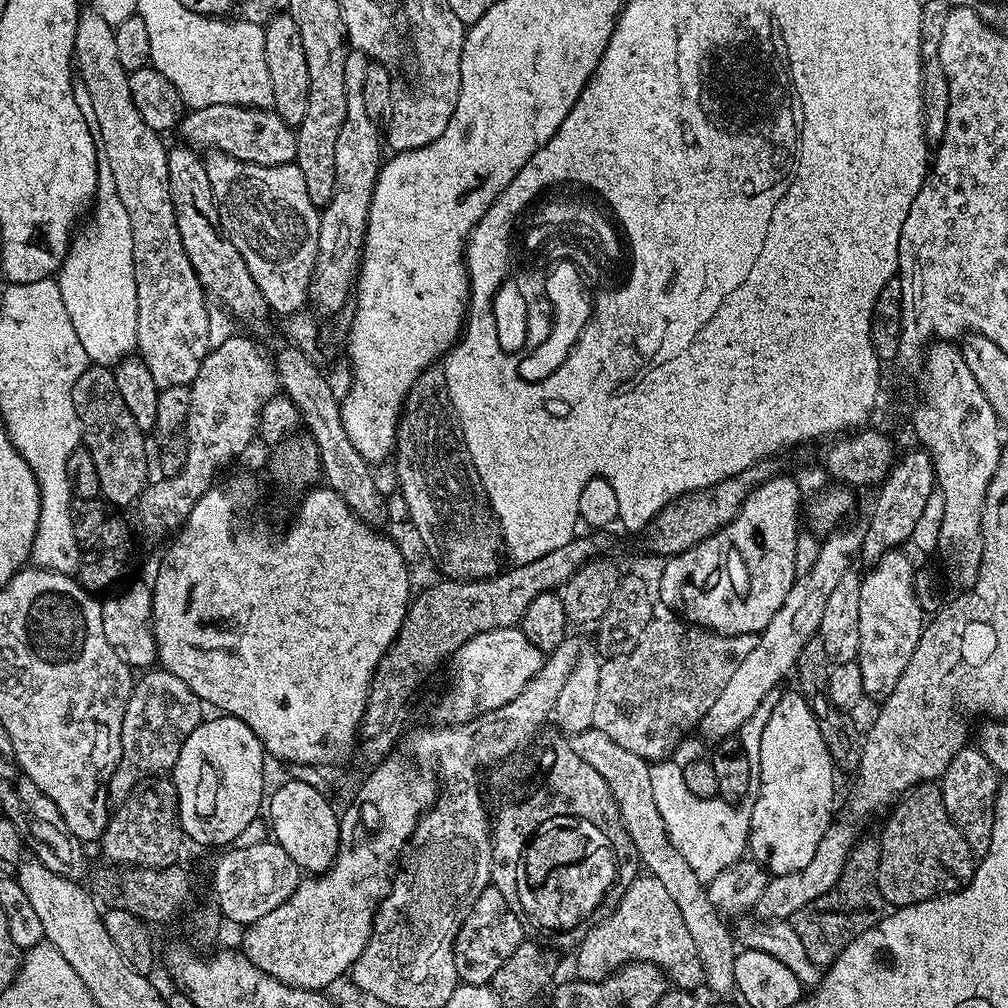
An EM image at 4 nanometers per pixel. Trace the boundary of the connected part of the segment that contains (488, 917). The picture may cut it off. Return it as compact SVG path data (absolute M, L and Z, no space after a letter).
M494 886L483 888L474 906L466 914L454 942L454 966L458 970L460 980L466 984L488 984L498 974L502 962L518 950L525 939L525 925L521 917L502 898L502 894Z

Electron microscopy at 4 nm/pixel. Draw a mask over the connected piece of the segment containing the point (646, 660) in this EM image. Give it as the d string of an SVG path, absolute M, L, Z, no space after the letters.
M653 618L642 630L640 640L622 656L607 657L600 665L598 681L598 702L594 705L592 728L606 734L611 741L618 743L631 754L640 755L649 762L665 759L668 752L680 740L680 734L687 728L695 729L714 706L718 694L730 682L734 670L758 646L759 635L738 634L737 636L721 636L707 628L693 626L683 619L660 620Z

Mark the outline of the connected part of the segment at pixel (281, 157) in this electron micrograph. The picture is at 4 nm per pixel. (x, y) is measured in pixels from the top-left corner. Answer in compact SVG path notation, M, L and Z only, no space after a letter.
M215 104L192 108L178 125L179 139L196 150L215 150L247 164L274 166L291 164L296 158L296 133L293 125L266 108L243 108L237 104Z

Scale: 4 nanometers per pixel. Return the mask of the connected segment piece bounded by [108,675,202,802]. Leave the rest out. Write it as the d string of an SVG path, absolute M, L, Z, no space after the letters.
M165 675L163 679L164 684L157 688L152 680L137 679L132 685L132 699L128 706L128 715L124 718L124 735L120 737L125 752L120 755L120 766L112 783L108 785L108 795L113 801L121 802L127 799L134 786L147 781L153 774L167 773L175 764L185 738L202 719L202 701L190 690L190 686L186 686L186 682L182 682L182 678L177 676Z

